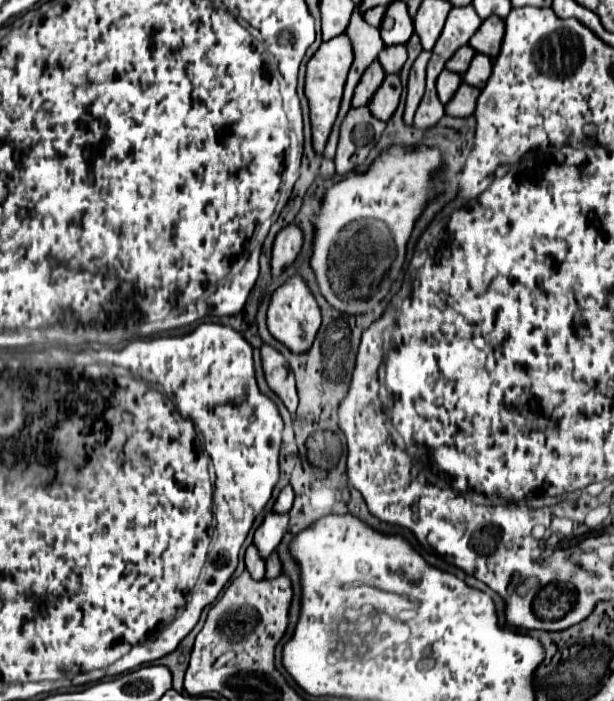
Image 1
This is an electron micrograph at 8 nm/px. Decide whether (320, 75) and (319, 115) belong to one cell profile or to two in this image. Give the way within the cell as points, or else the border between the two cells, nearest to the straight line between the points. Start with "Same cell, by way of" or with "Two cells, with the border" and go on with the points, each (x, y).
Same cell, by way of (329, 78)

